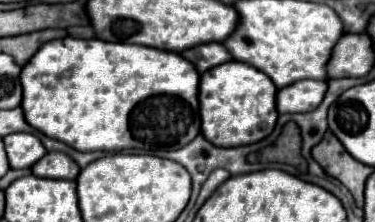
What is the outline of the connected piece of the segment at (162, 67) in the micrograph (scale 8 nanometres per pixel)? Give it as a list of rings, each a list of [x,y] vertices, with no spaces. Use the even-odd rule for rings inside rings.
[[[74,37],[44,43],[36,51],[36,57],[32,57],[20,71],[22,109],[28,123],[40,133],[78,151],[140,149],[158,153],[188,145],[200,133],[198,81],[200,75],[196,67],[178,53],[144,45],[120,45],[100,39]]]

